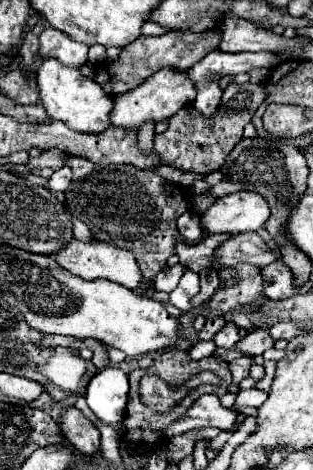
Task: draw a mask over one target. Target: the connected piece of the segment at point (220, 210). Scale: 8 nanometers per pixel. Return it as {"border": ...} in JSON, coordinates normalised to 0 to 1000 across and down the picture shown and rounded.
{"border":[[[751,409],[693,430],[642,460],[649,485],[668,498],[706,494],[808,494],[827,489],[859,464],[859,434],[815,409]]]}

